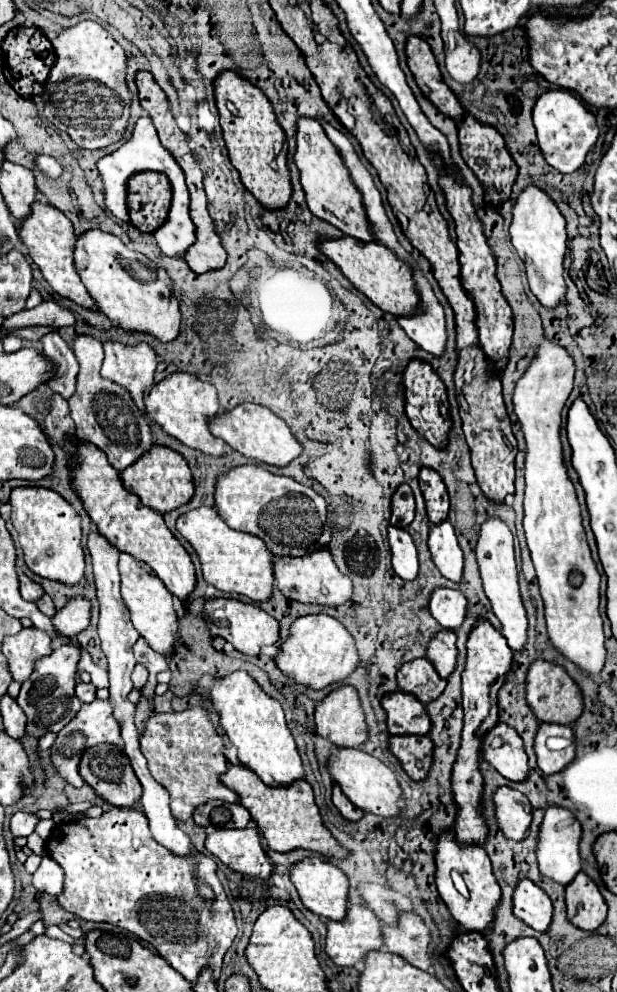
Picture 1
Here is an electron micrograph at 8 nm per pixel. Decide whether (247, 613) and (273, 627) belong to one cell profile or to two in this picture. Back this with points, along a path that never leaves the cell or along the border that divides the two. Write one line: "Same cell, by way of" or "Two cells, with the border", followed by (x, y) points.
Same cell, by way of (258, 621)

